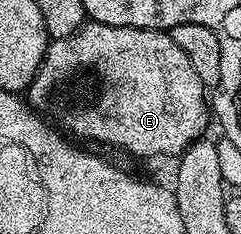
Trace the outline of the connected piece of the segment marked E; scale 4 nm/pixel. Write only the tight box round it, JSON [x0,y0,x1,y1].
[26,20,210,159]

